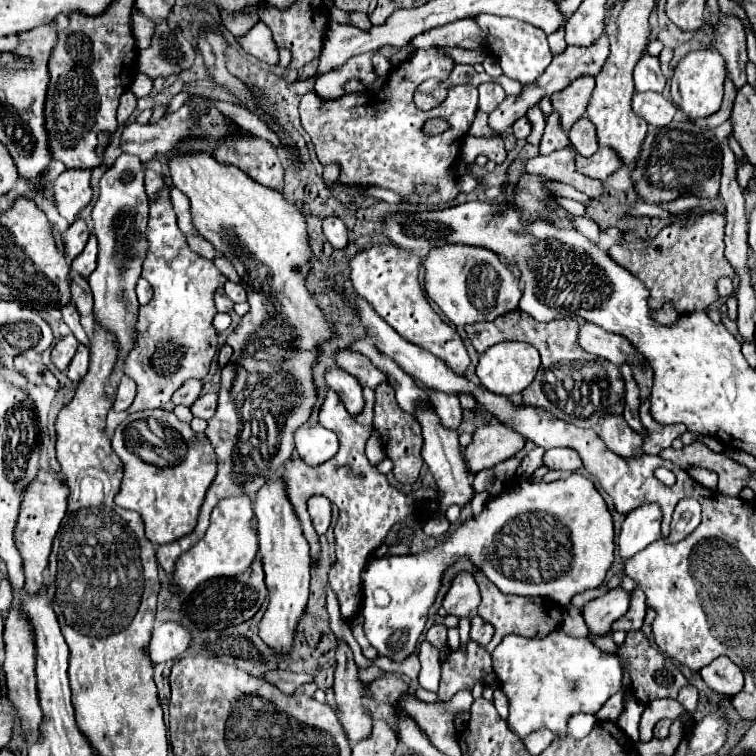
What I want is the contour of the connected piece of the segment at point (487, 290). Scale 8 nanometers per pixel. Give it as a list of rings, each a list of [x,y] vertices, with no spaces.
[[[460,243],[434,247],[424,257],[424,289],[428,297],[442,309],[454,325],[470,325],[476,321],[494,321],[506,311],[518,309],[522,291],[518,277],[500,263],[498,255],[484,247],[468,247]]]

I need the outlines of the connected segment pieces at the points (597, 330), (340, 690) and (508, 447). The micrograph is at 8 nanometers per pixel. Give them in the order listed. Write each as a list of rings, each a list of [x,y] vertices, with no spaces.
[[[584,323],[580,327],[578,345],[592,355],[608,359],[614,365],[622,365],[622,363],[640,365],[640,363],[644,363],[642,355],[636,355],[634,347],[630,347],[630,343],[626,343],[626,339],[622,339],[620,335],[608,333],[594,323]]]
[[[338,639],[336,647],[336,671],[334,693],[342,715],[342,725],[352,743],[358,743],[370,735],[372,717],[362,707],[362,683],[358,681],[358,667],[352,657],[352,649],[346,641]]]
[[[488,423],[476,429],[472,443],[462,449],[470,475],[482,469],[490,469],[508,457],[516,455],[524,447],[524,437],[504,423]]]

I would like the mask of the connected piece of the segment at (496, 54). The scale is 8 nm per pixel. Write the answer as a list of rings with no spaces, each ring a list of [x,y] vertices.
[[[478,15],[476,21],[482,27],[482,31],[486,33],[486,51],[498,61],[498,65],[502,67],[506,77],[516,79],[522,85],[530,85],[550,65],[552,53],[550,53],[548,41],[546,41],[546,33],[542,29],[509,17]]]

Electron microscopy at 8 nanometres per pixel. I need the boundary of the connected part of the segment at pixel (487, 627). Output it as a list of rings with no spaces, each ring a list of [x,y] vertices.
[[[476,615],[476,617],[472,617],[470,639],[474,639],[478,645],[488,645],[488,643],[490,643],[490,639],[492,639],[492,635],[494,635],[494,627],[492,627],[488,621],[480,619],[478,615]]]

